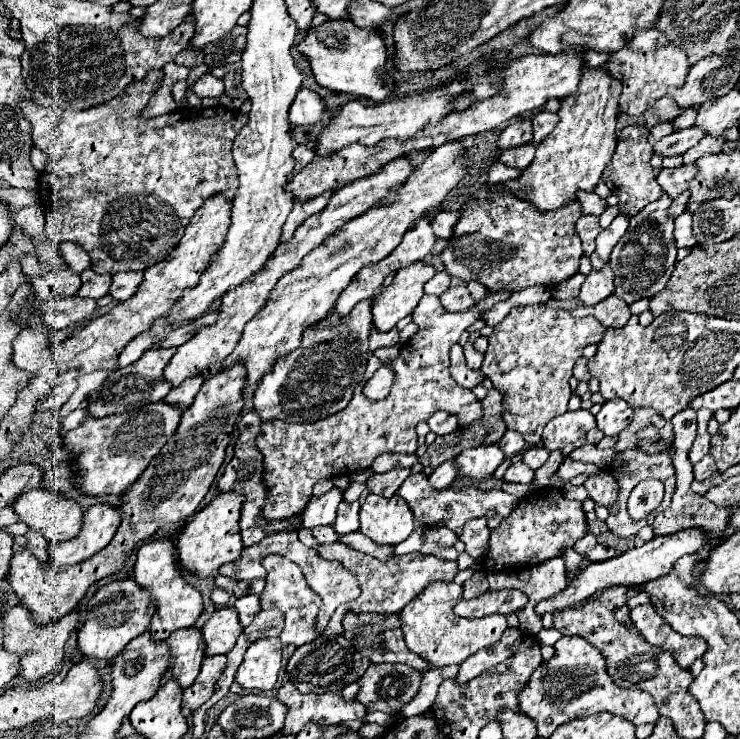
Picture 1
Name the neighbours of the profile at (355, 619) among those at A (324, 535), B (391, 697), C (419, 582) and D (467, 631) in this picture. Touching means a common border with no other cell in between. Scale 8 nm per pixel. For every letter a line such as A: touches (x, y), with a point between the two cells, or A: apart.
A: apart
B: touches (399, 662)
C: touches (364, 612)
D: touches (407, 645)

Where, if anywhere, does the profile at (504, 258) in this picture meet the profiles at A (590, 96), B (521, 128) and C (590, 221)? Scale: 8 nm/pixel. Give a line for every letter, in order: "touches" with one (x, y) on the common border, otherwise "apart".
A: touches (533, 204)
B: apart
C: touches (579, 235)

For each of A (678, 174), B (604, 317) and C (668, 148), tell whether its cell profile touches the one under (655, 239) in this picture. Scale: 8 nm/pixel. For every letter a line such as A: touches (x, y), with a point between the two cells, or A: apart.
A: touches (668, 195)
B: touches (622, 299)
C: apart

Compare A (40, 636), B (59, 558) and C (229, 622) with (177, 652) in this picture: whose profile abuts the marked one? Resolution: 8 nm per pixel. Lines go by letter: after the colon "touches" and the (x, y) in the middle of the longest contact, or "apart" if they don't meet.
A: apart
B: apart
C: touches (204, 642)

